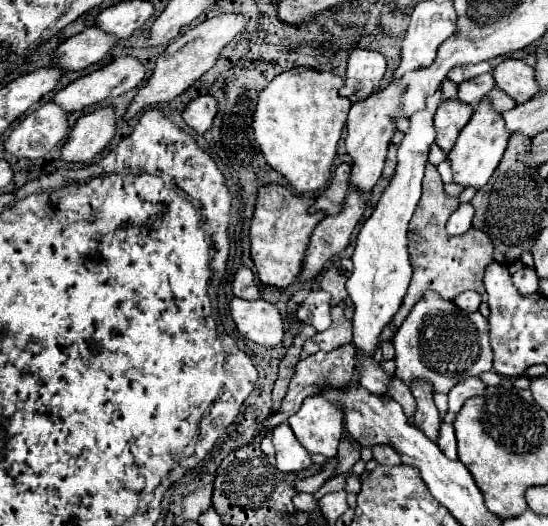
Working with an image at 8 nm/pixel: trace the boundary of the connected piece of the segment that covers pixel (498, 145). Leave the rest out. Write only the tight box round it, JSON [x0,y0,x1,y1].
[449,98,509,188]

